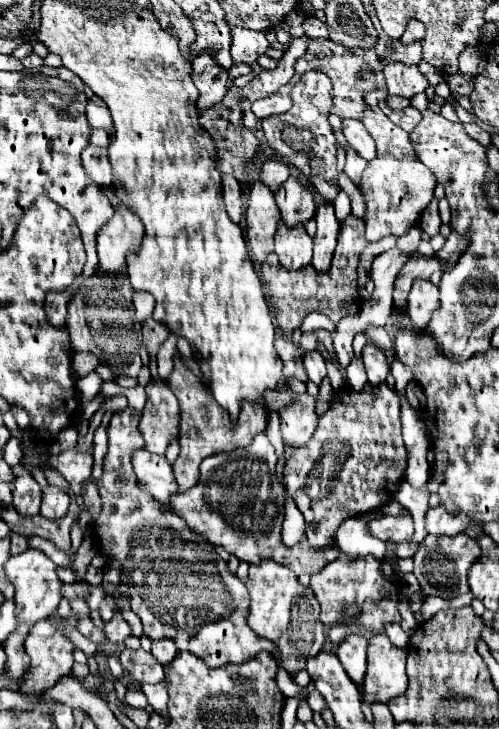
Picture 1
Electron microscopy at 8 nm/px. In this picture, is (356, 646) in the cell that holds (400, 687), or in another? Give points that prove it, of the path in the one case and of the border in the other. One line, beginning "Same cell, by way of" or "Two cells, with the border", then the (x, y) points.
Two cells, with the border (362, 685), (368, 665), (368, 636)

